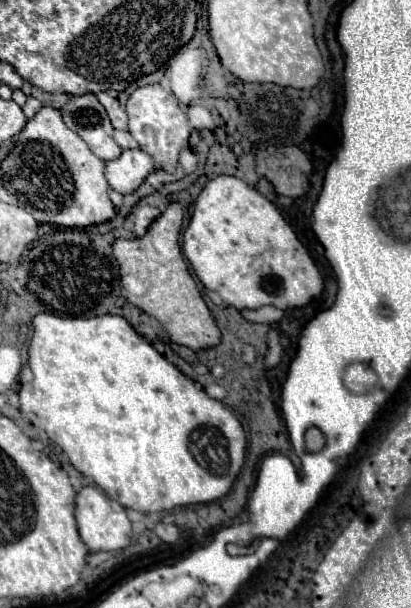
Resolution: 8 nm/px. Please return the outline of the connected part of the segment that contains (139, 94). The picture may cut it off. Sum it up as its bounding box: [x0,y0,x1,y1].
[127,83,191,173]

